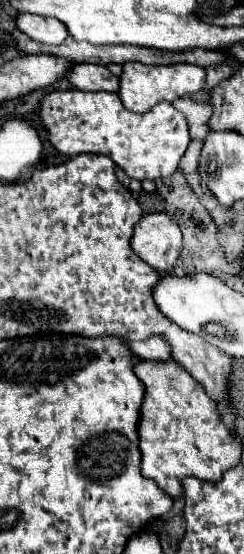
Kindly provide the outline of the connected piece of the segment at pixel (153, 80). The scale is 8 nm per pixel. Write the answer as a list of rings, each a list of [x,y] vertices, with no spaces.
[[[125,63],[123,73],[119,77],[119,99],[125,105],[125,109],[133,113],[145,113],[149,107],[169,101],[173,103],[175,99],[197,93],[205,87],[205,69],[195,67],[189,63],[175,63],[175,65],[141,65],[141,63]]]

